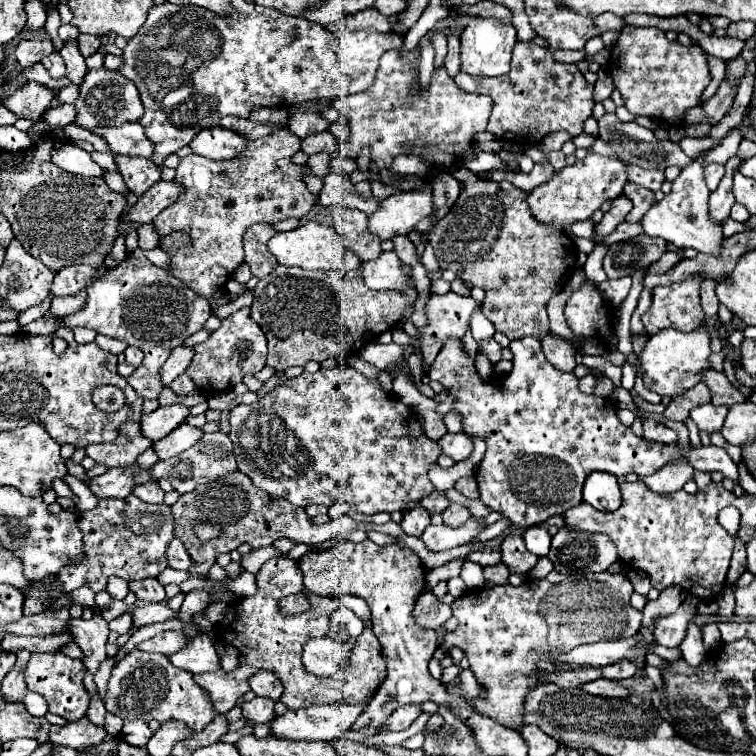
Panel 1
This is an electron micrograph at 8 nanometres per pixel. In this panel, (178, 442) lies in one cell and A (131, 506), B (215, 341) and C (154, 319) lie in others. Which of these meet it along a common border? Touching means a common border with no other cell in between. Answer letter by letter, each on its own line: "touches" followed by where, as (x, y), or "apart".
A: apart
B: apart
C: apart

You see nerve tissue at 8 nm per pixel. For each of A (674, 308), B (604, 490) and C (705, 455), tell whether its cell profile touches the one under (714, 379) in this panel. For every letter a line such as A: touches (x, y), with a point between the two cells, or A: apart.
A: apart
B: apart
C: apart

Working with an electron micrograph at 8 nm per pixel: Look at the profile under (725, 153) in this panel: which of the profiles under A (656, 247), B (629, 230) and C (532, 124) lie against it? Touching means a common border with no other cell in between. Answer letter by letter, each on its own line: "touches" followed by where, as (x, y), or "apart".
A: apart
B: apart
C: apart

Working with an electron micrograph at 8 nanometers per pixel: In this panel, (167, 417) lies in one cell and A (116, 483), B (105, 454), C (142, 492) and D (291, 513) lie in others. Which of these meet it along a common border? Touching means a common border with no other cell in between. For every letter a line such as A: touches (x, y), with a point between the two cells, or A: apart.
A: apart
B: touches (143, 434)
C: apart
D: apart

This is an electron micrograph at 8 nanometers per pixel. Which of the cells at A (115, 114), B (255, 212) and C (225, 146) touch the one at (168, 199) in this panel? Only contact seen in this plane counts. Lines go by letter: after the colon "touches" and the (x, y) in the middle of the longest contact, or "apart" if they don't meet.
A: apart
B: touches (174, 201)
C: apart

